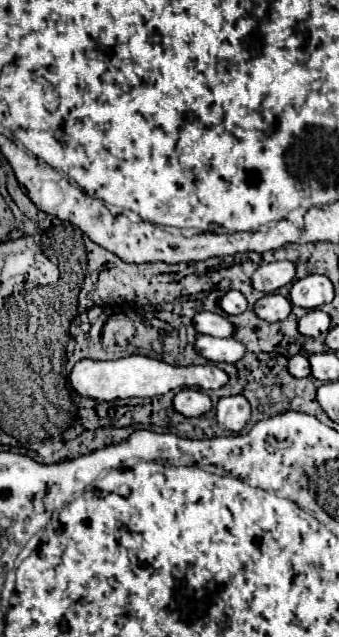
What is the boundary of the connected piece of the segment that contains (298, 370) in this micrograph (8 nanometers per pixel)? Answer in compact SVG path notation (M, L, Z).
M298 354L298 356L290 358L290 362L288 362L288 370L290 370L290 374L296 376L296 378L310 376L310 362L308 362L306 356L300 356L300 354Z

